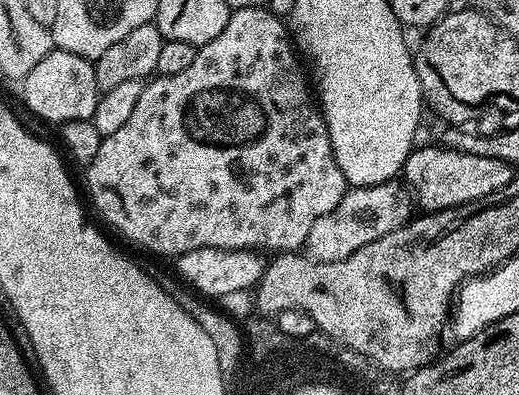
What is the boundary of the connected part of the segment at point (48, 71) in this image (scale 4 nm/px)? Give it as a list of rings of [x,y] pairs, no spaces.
[[[52,49],[48,55],[41,57],[40,63],[29,69],[29,73],[21,80],[21,87],[24,105],[37,118],[56,125],[82,119],[94,120],[97,101],[101,94],[94,62],[85,57],[77,57],[77,53],[58,49]]]

